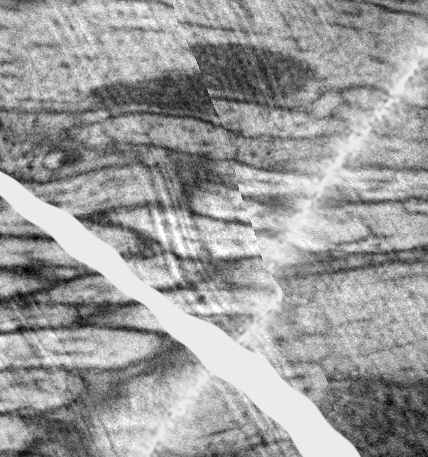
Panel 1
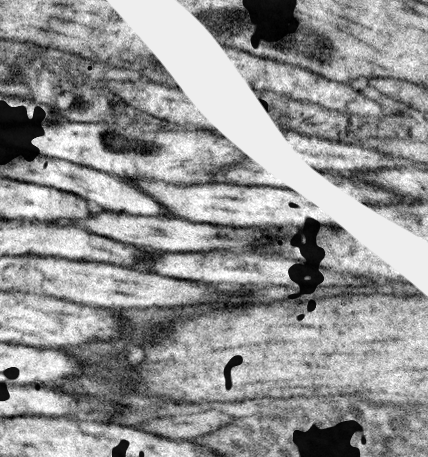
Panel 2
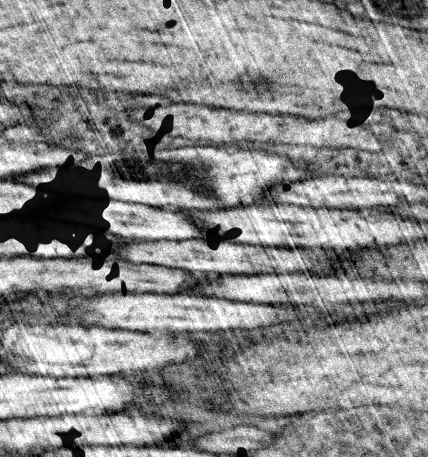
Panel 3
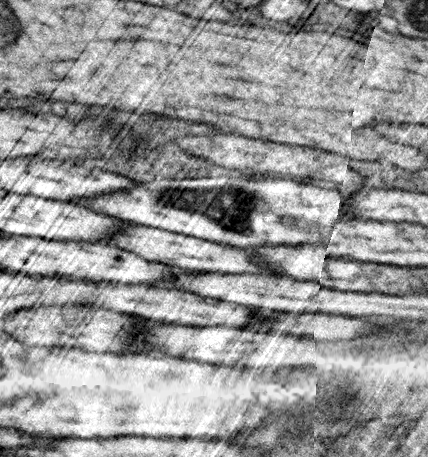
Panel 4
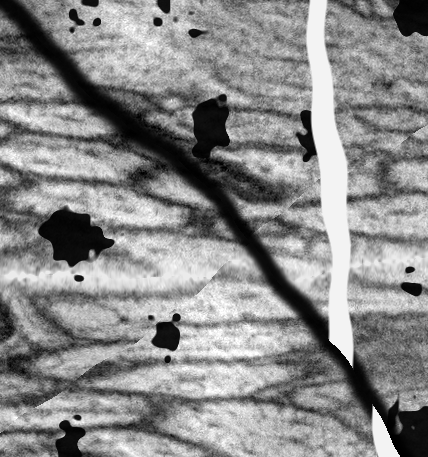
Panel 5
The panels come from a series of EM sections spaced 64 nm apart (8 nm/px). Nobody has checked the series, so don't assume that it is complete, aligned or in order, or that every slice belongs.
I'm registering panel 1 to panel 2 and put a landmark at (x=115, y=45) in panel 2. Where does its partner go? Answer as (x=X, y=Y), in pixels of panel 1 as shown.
(x=106, y=88)

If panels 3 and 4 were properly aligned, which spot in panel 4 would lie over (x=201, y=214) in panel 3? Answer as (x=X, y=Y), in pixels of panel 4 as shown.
(x=225, y=244)

